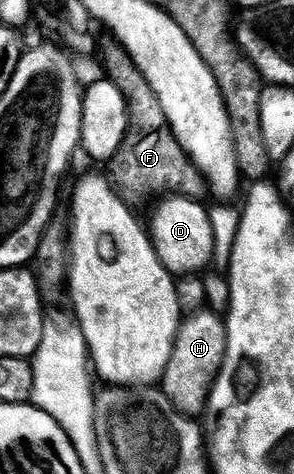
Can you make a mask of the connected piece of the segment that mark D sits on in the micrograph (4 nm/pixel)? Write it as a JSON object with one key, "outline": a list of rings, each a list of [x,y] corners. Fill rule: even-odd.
{"outline":[[[186,197],[167,198],[169,199],[156,209],[151,227],[149,223],[149,234],[157,257],[167,266],[172,276],[202,272],[207,267],[206,263],[215,255],[215,227],[211,224],[206,209],[202,207],[202,202]]]}

